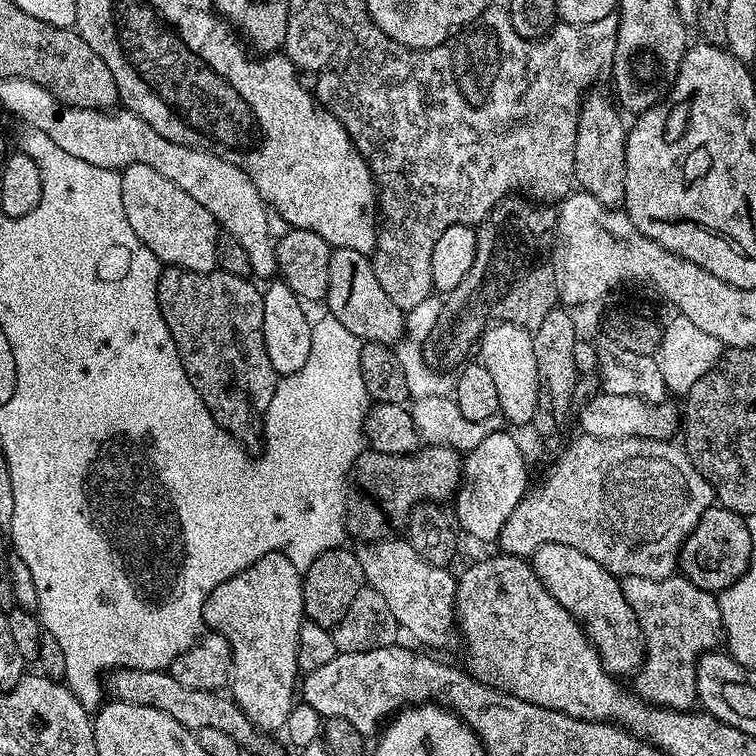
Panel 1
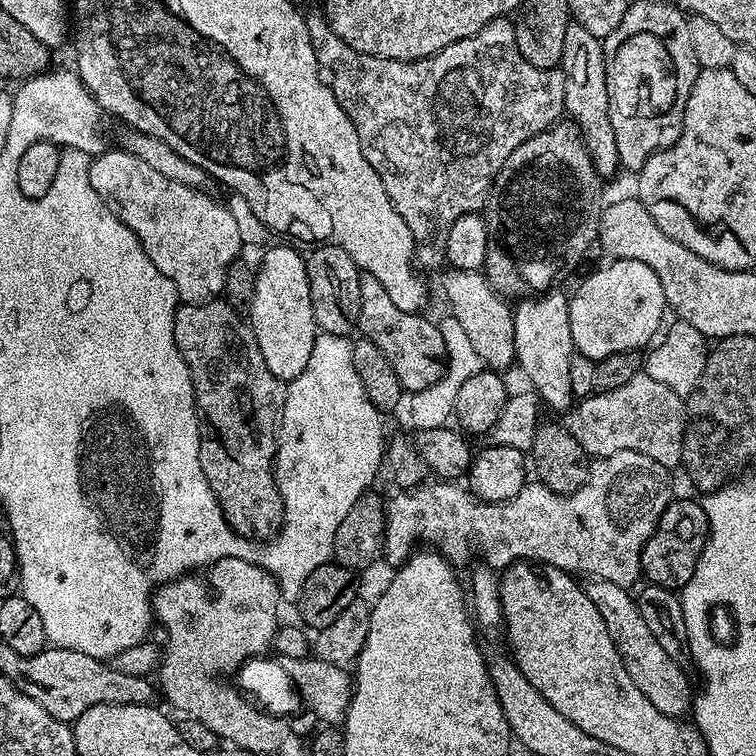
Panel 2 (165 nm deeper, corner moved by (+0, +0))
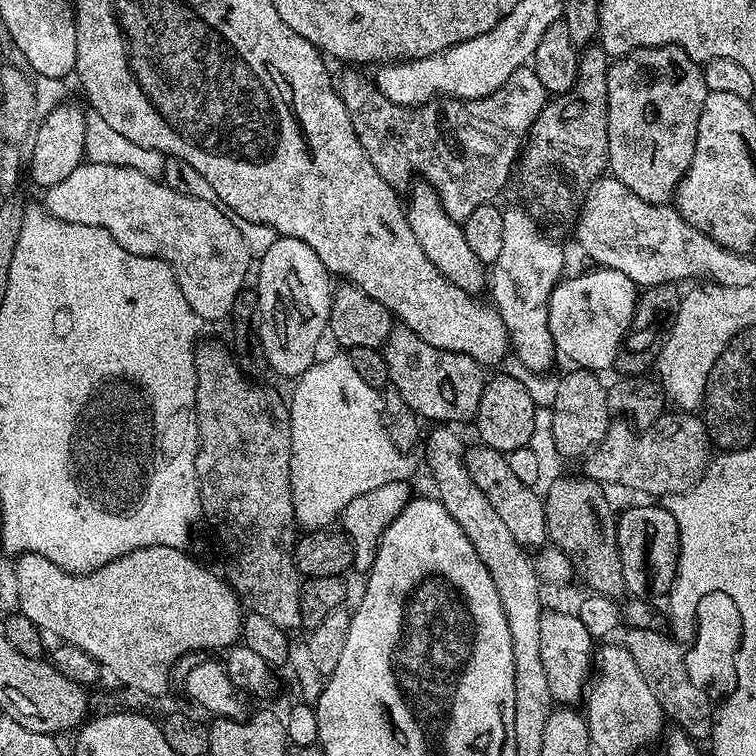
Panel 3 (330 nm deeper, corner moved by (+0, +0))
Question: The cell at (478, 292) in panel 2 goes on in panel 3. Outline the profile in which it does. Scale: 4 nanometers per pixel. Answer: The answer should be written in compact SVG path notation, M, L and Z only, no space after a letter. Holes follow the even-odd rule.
M417 183L411 192L412 197L406 200L410 230L414 230L414 238L418 238L418 246L422 246L426 258L430 258L430 262L434 262L434 266L438 266L438 270L445 278L454 282L454 286L458 286L458 290L466 290L473 294L483 293L482 290L484 288L485 291L490 276L486 271L486 265L466 243L466 234L461 221L450 218L450 214L446 214L438 194L429 184Z

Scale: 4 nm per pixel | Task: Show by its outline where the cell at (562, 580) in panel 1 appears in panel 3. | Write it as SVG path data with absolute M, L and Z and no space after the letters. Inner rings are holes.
M655 627L628 628L622 643L626 650L630 650L630 658L634 658L642 678L646 678L646 686L654 690L654 698L662 706L665 717L672 720L677 729L683 732L693 742L707 741L712 734L714 723L714 704L709 693L703 688L694 686L690 674L684 665L684 648L674 642L673 637L663 636L655 632Z

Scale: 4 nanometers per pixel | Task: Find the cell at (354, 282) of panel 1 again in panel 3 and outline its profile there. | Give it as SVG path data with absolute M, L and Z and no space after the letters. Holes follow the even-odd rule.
M393 327L384 344L384 357L388 367L388 384L396 389L403 401L420 418L432 422L471 421L478 410L478 401L486 383L485 369L474 358L422 342L418 334L406 327Z

